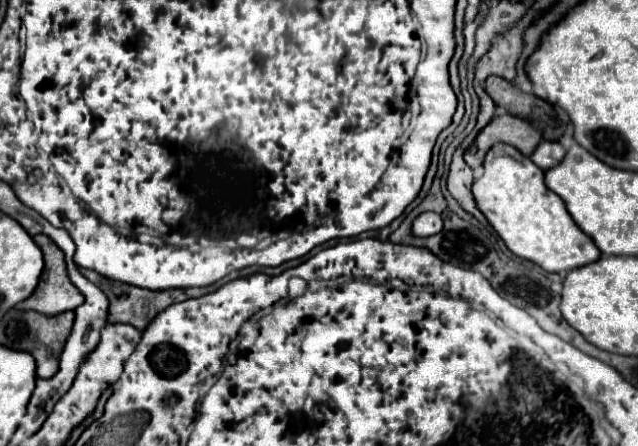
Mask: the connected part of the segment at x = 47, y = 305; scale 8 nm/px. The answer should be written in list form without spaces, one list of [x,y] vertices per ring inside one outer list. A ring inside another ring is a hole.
[[[35,235],[33,241],[43,251],[45,269],[35,293],[27,301],[19,303],[19,309],[33,309],[45,315],[73,311],[85,299],[83,293],[69,281],[61,249],[57,249],[57,245],[53,245],[53,241],[49,241],[45,235]]]

